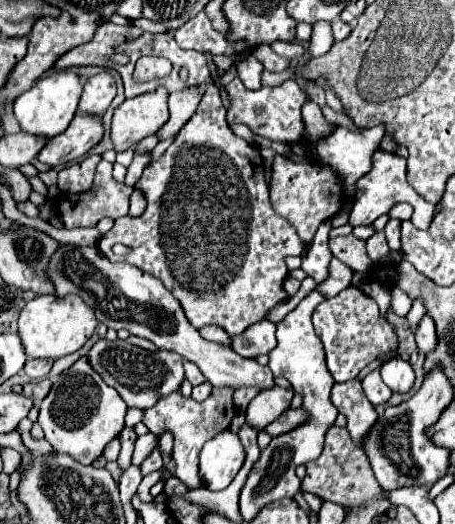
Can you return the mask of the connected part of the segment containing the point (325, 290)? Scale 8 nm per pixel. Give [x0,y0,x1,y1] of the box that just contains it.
[316,258,352,298]

